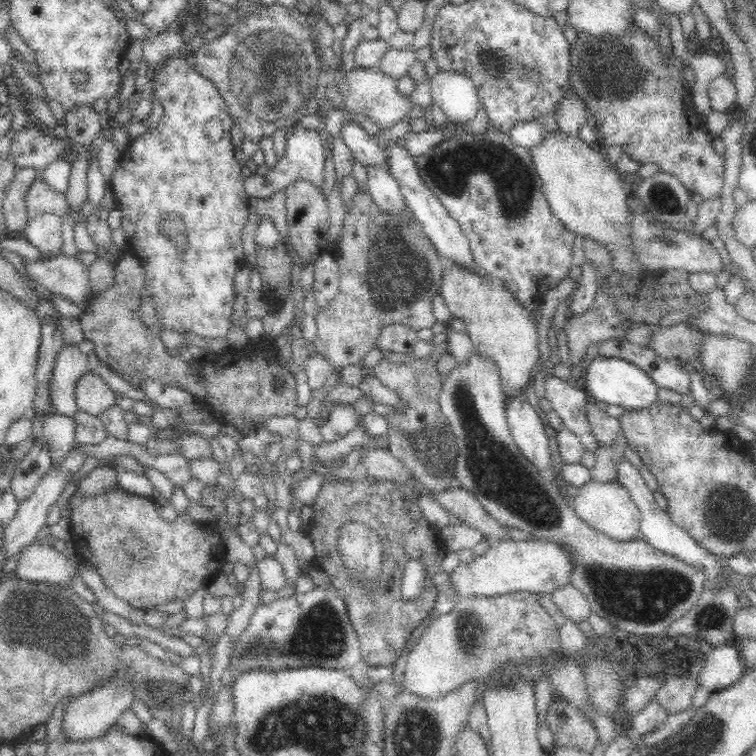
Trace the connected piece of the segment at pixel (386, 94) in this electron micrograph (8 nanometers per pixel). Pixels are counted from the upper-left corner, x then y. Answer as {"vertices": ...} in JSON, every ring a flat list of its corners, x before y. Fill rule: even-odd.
{"vertices":[[353,68,351,71,346,72,343,77,337,76,335,84,337,84,340,93,340,98,336,101,346,107,351,114,368,117,376,123,381,130,392,128,394,124,405,120,413,108,411,98,404,96,404,94,398,90,397,80,385,75,378,68]]}

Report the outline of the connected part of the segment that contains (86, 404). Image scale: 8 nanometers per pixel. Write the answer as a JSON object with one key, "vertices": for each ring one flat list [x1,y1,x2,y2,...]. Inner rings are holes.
{"vertices":[[84,373,75,386,77,410,92,416,100,416,115,404,115,394,97,374]]}

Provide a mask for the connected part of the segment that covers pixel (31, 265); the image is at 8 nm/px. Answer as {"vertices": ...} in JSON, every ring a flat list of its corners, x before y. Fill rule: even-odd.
{"vertices":[[61,254,47,260,26,261,27,275,53,294,60,294,66,300,82,306,90,292,88,266,78,258]]}

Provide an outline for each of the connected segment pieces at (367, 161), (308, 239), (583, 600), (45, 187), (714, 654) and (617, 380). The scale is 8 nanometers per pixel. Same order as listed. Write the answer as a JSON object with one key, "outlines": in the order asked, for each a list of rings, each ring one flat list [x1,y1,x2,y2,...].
{"outlines":[[[348,121,342,126,340,132,343,143,348,146,355,162,368,166,387,168,387,145,378,143,374,135,370,135,358,124]],[[306,179,295,180,286,188,286,222,287,242,292,244,296,256,304,264,312,259,317,260,324,253,333,252,328,249,328,227,330,226,327,200,320,189]],[[570,583,562,588,556,588,550,597,558,610,578,625,582,620,587,620,591,614,588,598]],[[37,171,36,178,27,188,25,195,25,207,29,219,44,213,56,213,62,216,67,212,64,195,42,179,41,171]],[[734,642,728,646,716,646,704,658,697,682,702,690,709,694,736,684,746,673,738,649]],[[597,357,591,362,584,373,585,380,580,385,588,397,594,401,602,402,605,406,616,404,624,410,631,411,641,408,648,408,648,405,656,402,658,387,652,379,635,364,627,360]]]}

